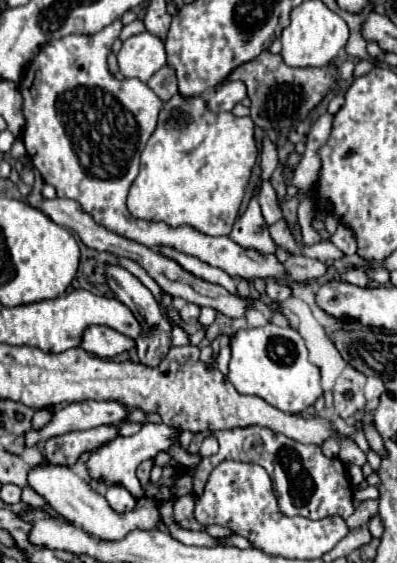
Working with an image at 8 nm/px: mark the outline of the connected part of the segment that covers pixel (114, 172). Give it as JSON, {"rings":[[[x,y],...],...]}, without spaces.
{"rings":[[[116,19],[112,25],[104,27],[102,31],[98,31],[94,35],[68,35],[62,39],[48,41],[40,49],[40,53],[32,59],[24,79],[20,81],[20,93],[24,99],[24,117],[26,117],[22,141],[24,141],[24,147],[28,151],[32,165],[40,171],[44,183],[54,185],[54,189],[58,191],[58,197],[78,201],[82,205],[82,209],[86,213],[90,213],[98,225],[102,225],[126,239],[142,243],[146,247],[170,245],[176,251],[198,257],[200,261],[226,271],[230,277],[240,277],[240,279],[262,277],[262,279],[276,279],[276,281],[292,281],[284,263],[280,263],[274,253],[260,253],[254,249],[244,249],[238,243],[234,243],[230,237],[210,237],[204,233],[196,233],[192,227],[172,229],[164,223],[136,219],[128,213],[126,195],[128,195],[132,181],[136,179],[136,173],[140,167],[140,153],[142,153],[148,137],[156,129],[162,101],[156,97],[156,93],[146,83],[142,83],[142,81],[140,83],[120,83],[116,77],[110,75],[106,57],[110,53],[112,43],[120,35],[120,29],[122,29],[122,21]]]}

